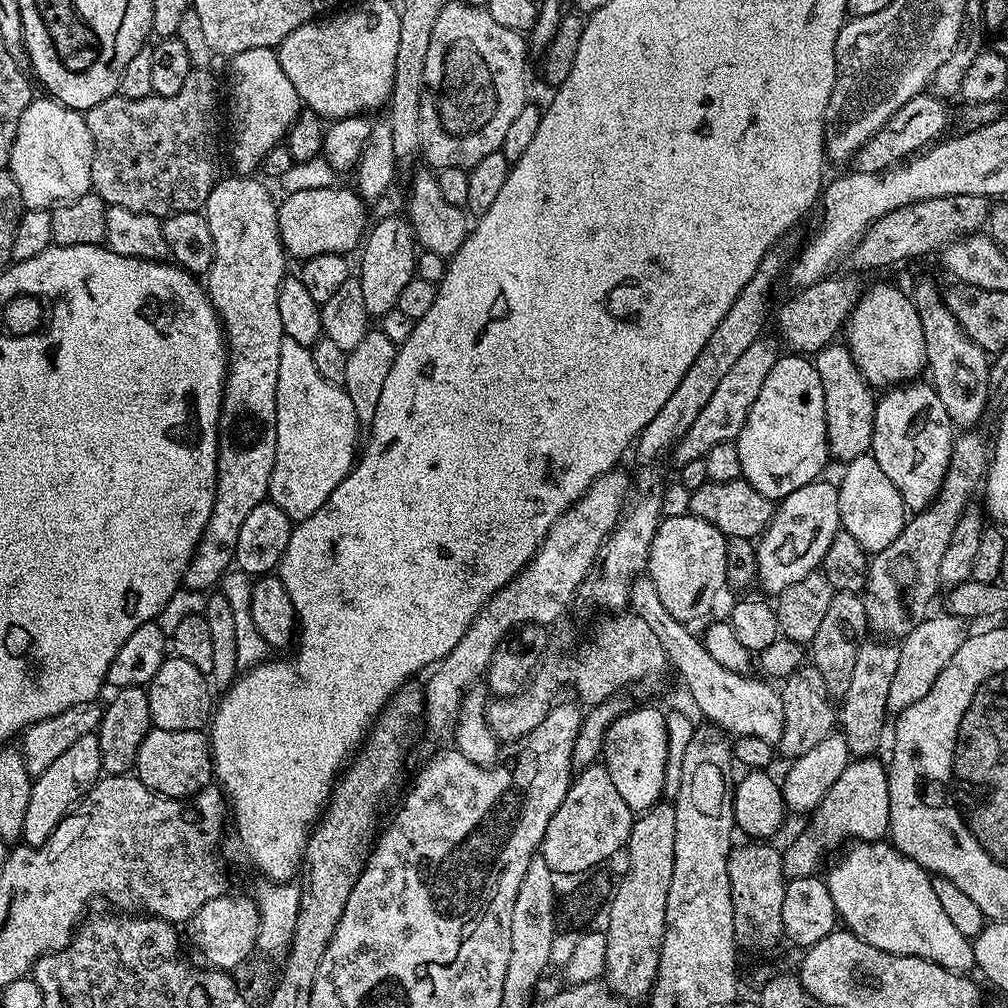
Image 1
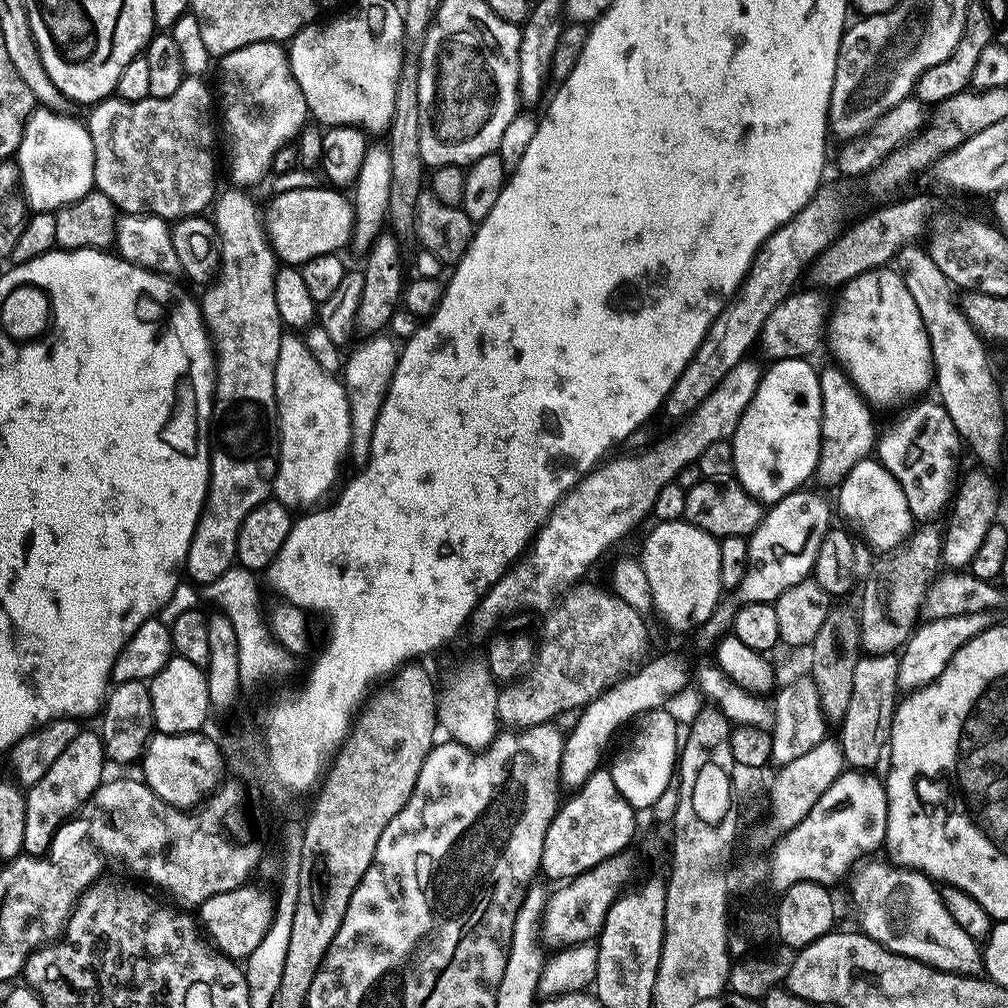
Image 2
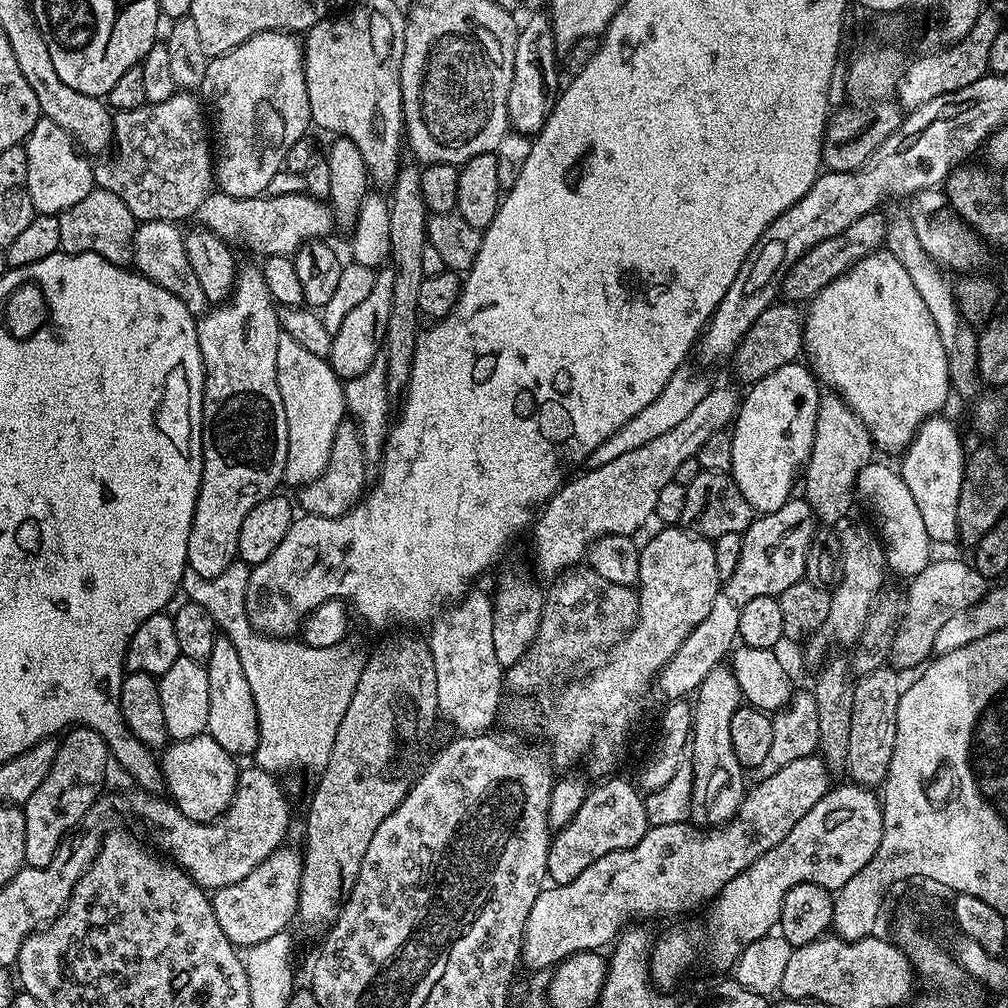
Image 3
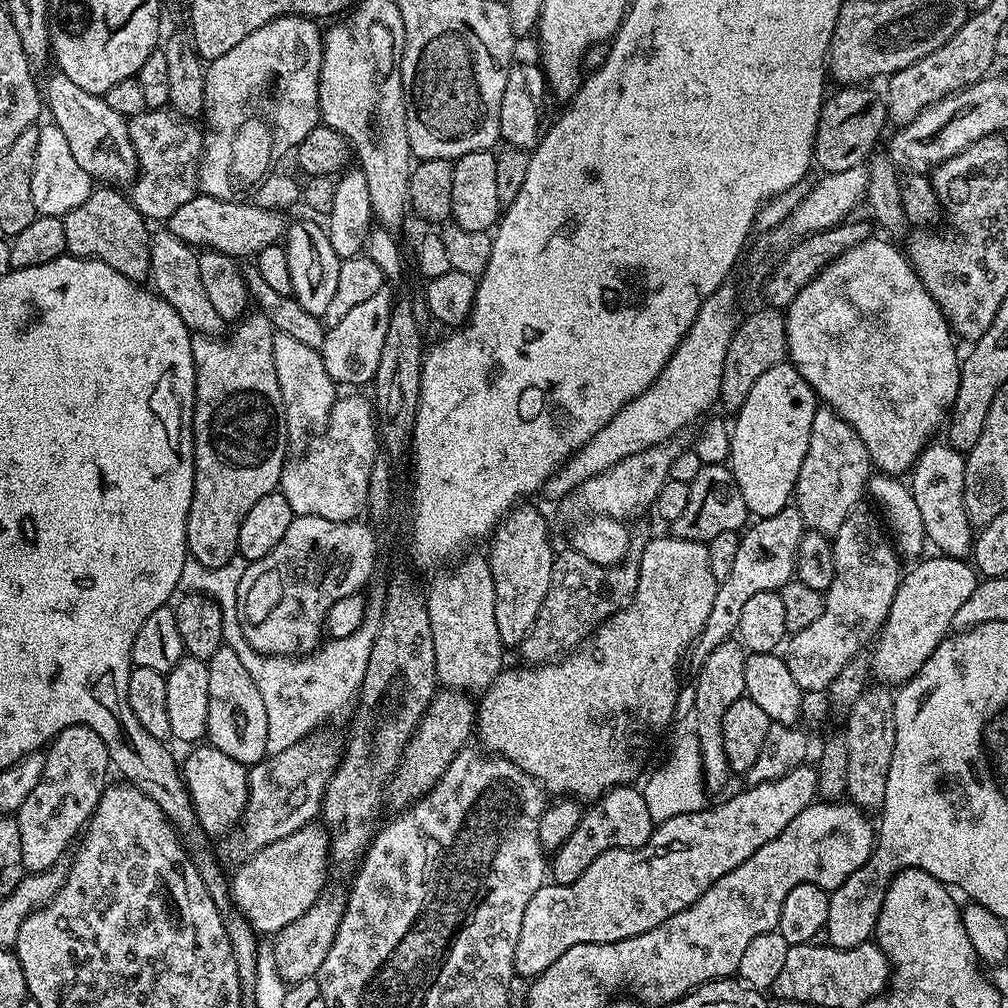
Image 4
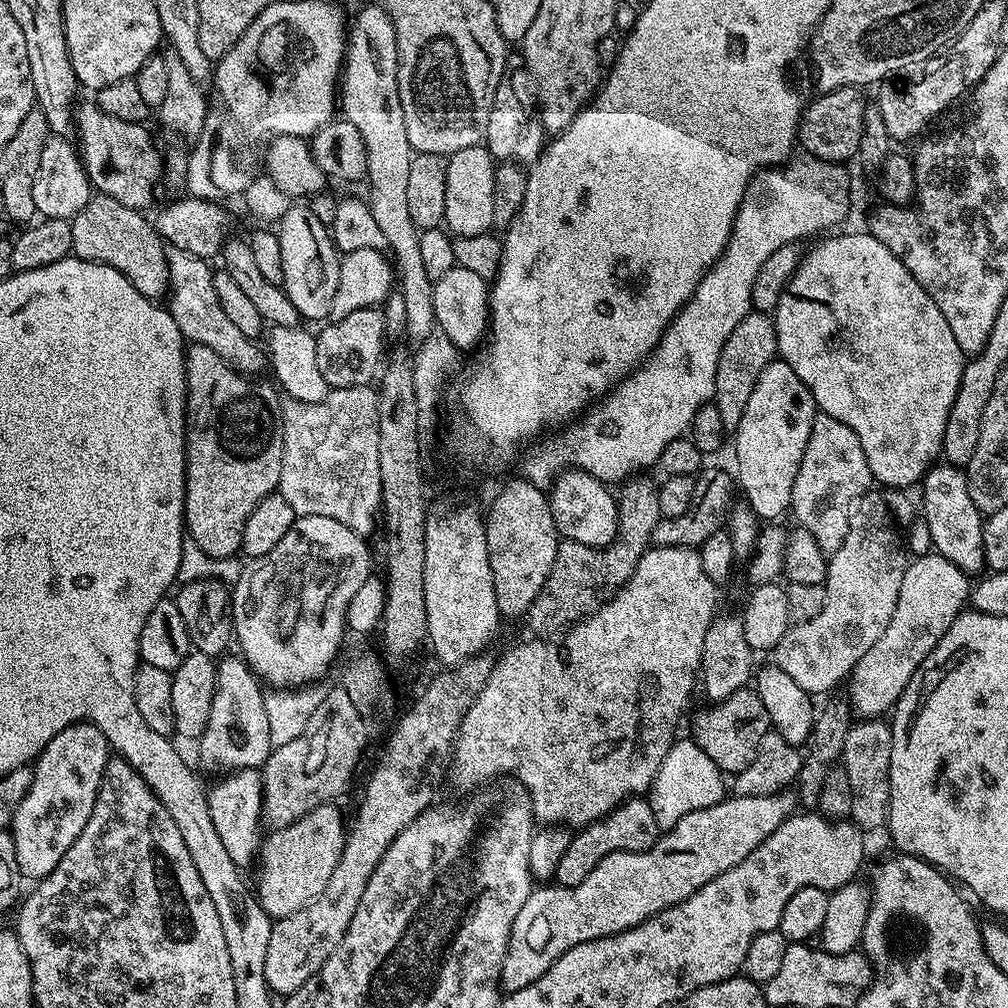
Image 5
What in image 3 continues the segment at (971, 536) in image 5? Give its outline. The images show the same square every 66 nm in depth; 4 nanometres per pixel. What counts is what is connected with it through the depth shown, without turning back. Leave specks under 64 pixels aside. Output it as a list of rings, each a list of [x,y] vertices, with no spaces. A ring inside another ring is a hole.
[[[944,414],[929,416],[914,434],[910,446],[904,449],[898,463],[900,476],[914,494],[929,538],[937,545],[948,544],[958,537],[958,498],[962,494],[966,463],[960,432],[946,417]]]

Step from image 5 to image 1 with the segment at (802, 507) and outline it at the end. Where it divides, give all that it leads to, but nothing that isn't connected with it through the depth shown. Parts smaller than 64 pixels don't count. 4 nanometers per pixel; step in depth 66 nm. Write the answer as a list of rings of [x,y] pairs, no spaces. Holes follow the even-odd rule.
[[[843,343],[827,344],[822,351],[815,353],[814,363],[818,370],[818,378],[822,382],[822,398],[826,406],[829,457],[833,461],[847,462],[865,455],[872,447],[876,413],[877,397],[872,386],[864,381],[850,350]]]

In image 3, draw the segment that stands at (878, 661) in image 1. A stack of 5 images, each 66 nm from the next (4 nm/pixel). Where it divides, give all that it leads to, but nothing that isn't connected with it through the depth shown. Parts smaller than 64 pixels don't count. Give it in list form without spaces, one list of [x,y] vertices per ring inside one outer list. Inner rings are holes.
[[[885,666],[859,677],[854,684],[854,714],[850,714],[850,747],[846,753],[846,776],[851,783],[869,790],[879,789],[888,779],[890,758],[894,754],[898,702],[902,691],[902,683],[900,684],[896,675],[898,675],[896,668]]]

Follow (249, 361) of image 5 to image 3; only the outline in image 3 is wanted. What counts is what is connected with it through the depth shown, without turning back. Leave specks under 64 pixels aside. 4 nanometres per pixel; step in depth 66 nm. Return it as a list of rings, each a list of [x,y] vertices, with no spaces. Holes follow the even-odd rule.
[[[146,220],[136,225],[136,233],[132,235],[132,264],[135,271],[145,276],[150,282],[170,290],[184,303],[186,310],[200,314],[209,307],[206,294],[202,294],[202,286],[198,286],[198,277],[190,267],[190,258],[186,258],[184,232],[171,220]]]

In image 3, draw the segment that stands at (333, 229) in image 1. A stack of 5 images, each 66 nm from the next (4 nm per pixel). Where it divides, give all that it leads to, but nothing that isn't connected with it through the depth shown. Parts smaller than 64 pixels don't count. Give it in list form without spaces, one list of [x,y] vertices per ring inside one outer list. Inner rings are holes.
[[[213,190],[198,206],[195,223],[209,228],[223,240],[245,244],[260,258],[266,256],[292,256],[301,251],[305,242],[316,242],[334,228],[332,210],[323,200],[315,200],[304,192],[269,196],[261,194],[254,198],[234,198],[230,194]]]

